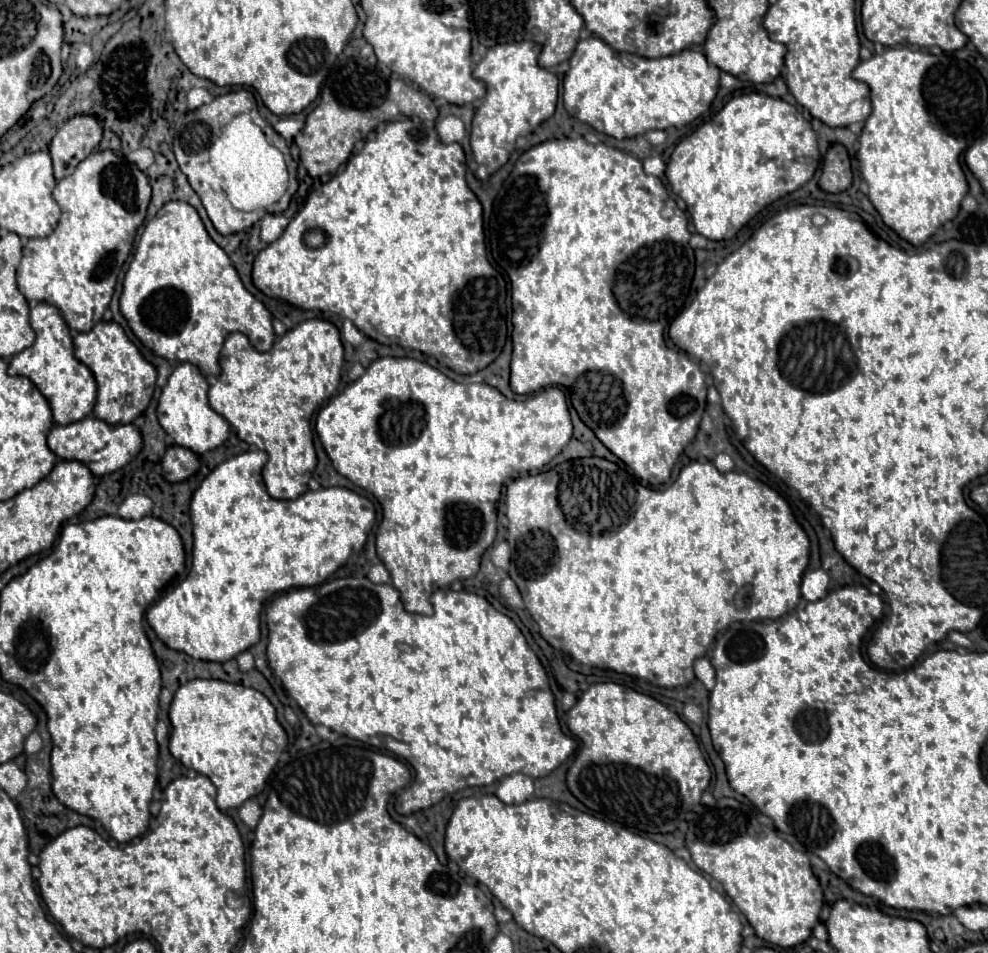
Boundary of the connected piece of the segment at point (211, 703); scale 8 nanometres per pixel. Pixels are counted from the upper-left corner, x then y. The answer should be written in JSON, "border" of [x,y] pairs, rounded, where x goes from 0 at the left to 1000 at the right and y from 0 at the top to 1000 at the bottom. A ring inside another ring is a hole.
{"border":[[[195,712],[183,719],[173,736],[171,744],[173,754],[173,773],[171,773],[171,788],[173,792],[187,803],[193,799],[193,805],[212,815],[214,822],[220,826],[220,847],[230,851],[234,847],[244,847],[250,838],[262,834],[268,826],[272,811],[276,809],[282,790],[290,784],[290,769],[280,757],[280,746],[274,736],[260,723],[246,721],[240,717],[230,717],[222,712]],[[268,775],[276,778],[280,784],[276,790],[268,788]]]}

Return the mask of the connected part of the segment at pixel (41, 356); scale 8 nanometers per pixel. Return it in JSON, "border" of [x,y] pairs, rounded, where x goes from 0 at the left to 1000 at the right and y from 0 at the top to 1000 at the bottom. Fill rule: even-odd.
{"border":[[[37,318],[31,322],[31,343],[37,352],[35,360],[21,370],[17,370],[9,379],[9,391],[11,393],[25,393],[29,396],[39,410],[50,419],[54,440],[60,446],[76,444],[88,435],[92,435],[98,419],[98,400],[88,383],[84,383],[80,377],[76,377],[74,370],[74,354],[72,345],[66,339],[62,326],[52,318]]]}

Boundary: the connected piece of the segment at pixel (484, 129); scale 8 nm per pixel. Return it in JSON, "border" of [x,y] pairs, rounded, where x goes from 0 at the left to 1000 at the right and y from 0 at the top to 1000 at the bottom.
{"border":[[[539,43],[503,46],[481,68],[479,79],[493,87],[493,100],[481,116],[477,131],[477,156],[485,171],[485,188],[493,188],[513,171],[523,144],[537,140],[544,131],[562,119],[566,102],[566,83],[562,77],[546,70],[546,49]]]}

